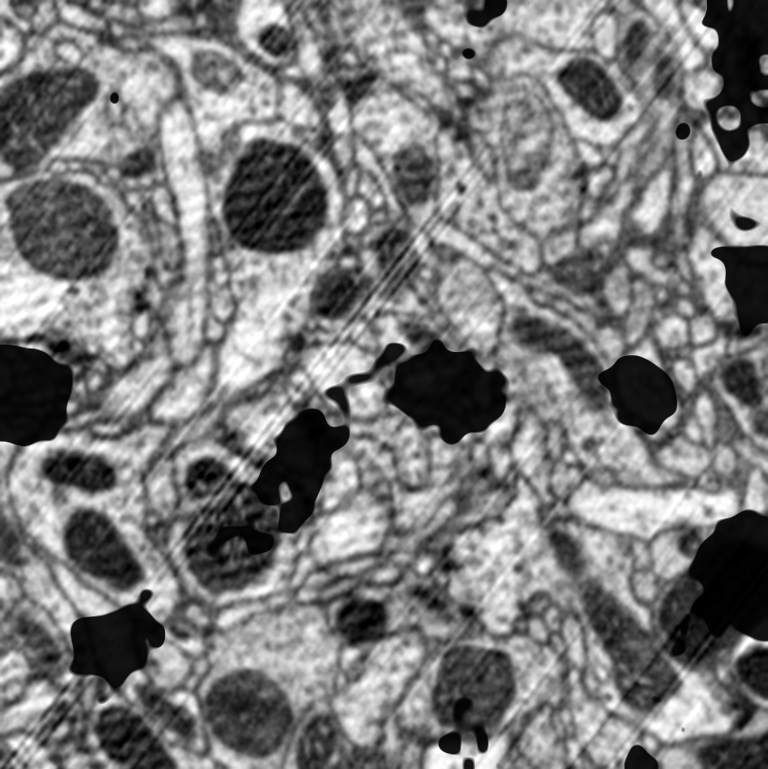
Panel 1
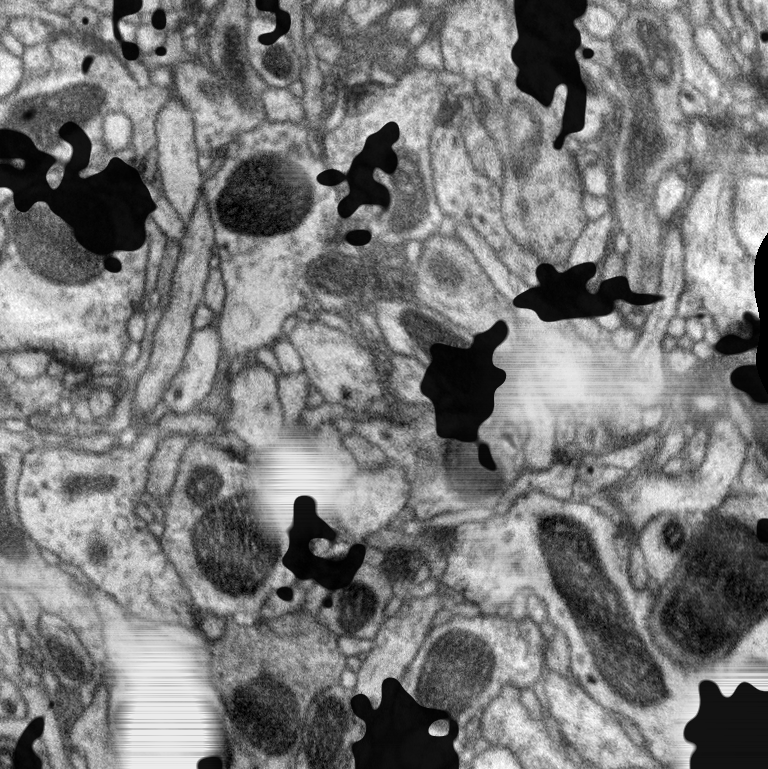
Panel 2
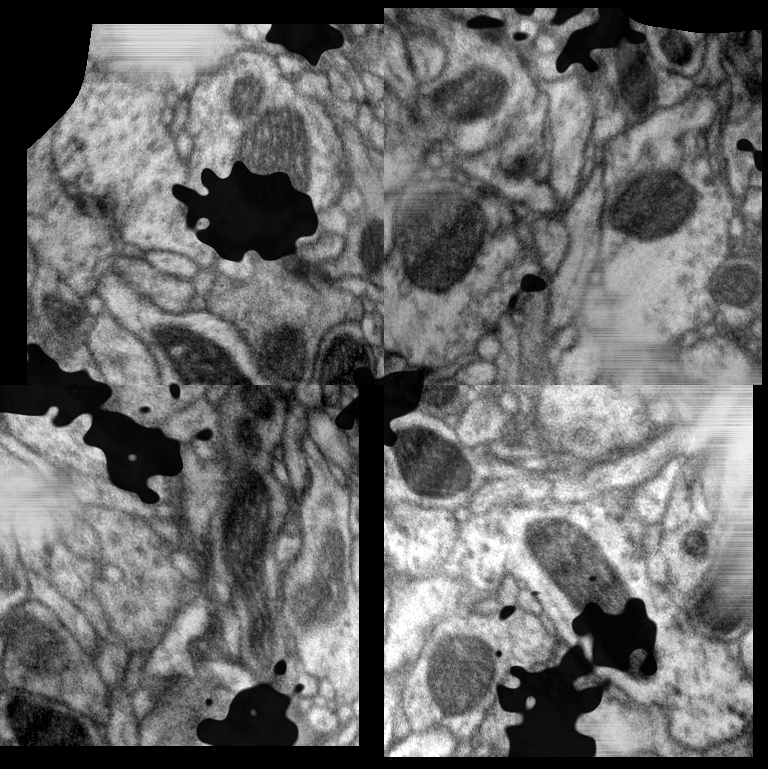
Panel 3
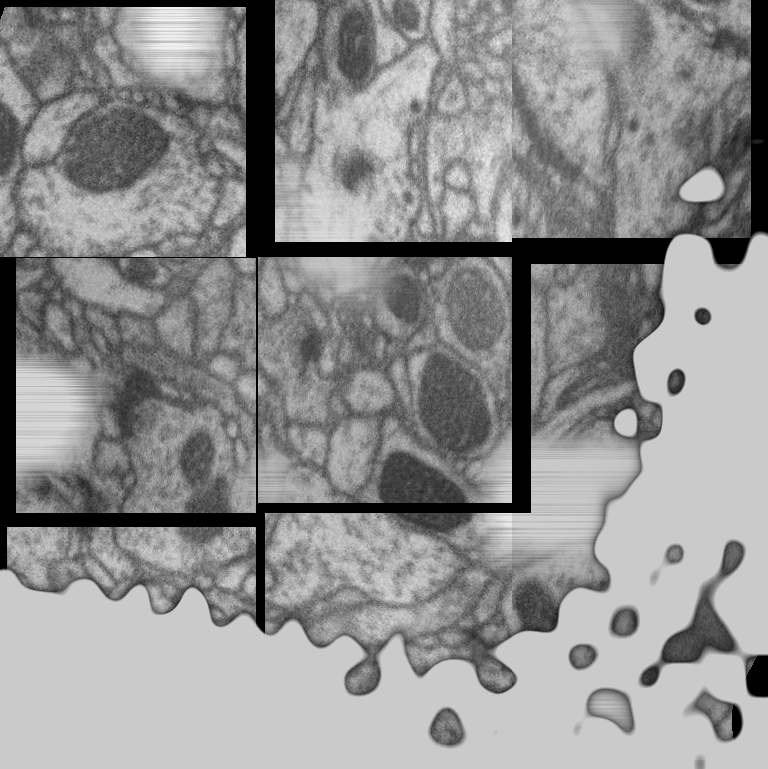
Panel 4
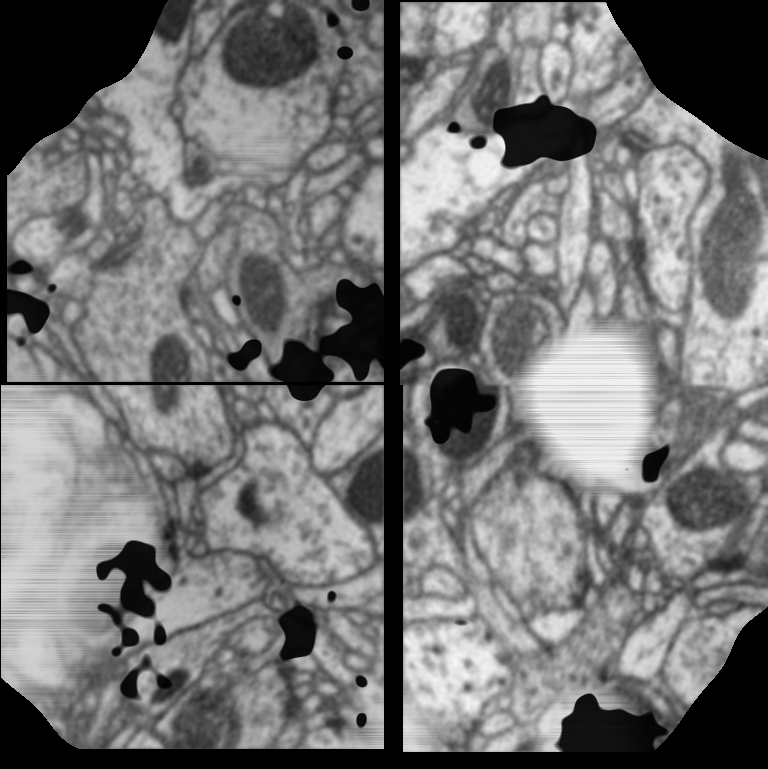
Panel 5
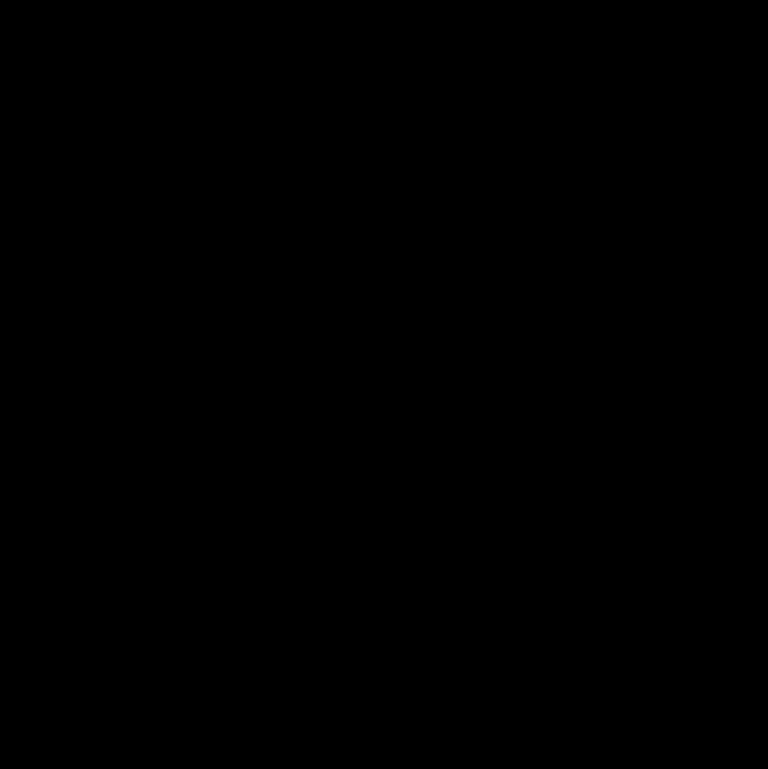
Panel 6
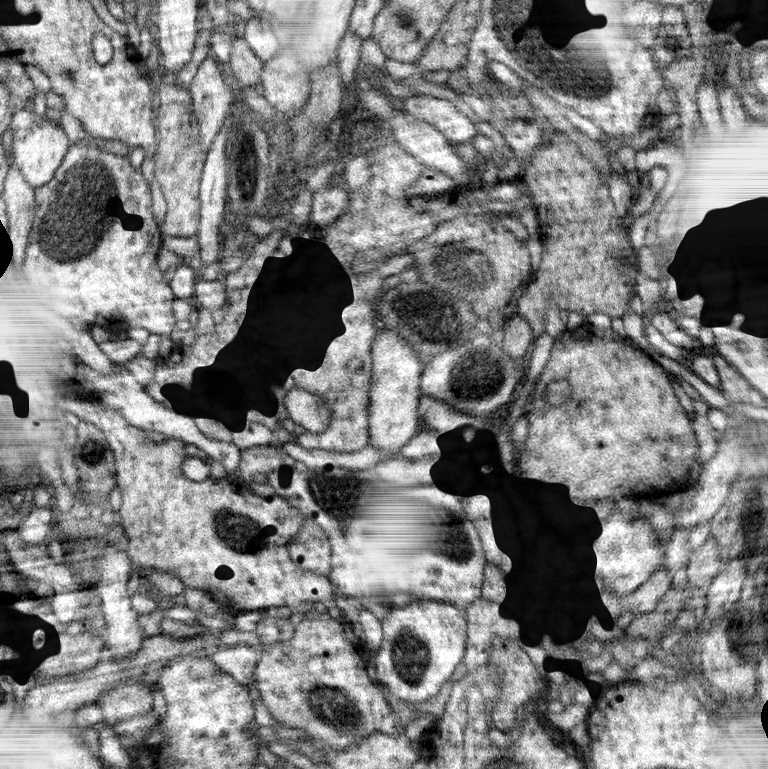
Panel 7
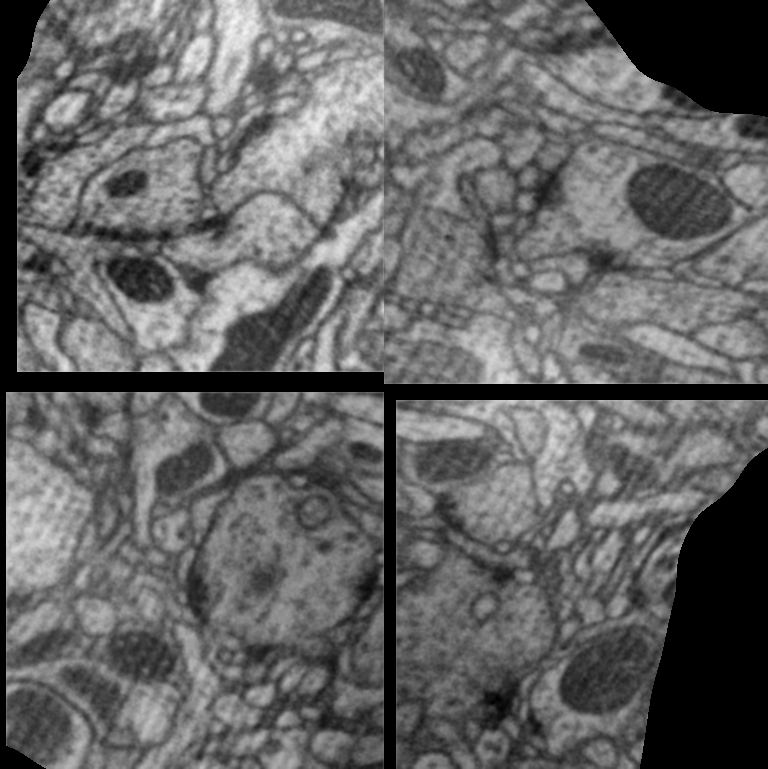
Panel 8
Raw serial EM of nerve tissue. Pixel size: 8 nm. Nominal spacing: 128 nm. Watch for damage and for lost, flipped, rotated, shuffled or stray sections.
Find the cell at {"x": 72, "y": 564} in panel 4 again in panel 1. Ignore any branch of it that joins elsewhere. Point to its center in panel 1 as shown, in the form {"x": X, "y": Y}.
{"x": 167, "y": 666}

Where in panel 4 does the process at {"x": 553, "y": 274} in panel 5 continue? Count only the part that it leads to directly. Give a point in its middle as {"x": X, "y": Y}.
{"x": 457, "y": 209}

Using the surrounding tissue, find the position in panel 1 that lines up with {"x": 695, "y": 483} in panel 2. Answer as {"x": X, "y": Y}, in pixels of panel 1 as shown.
{"x": 717, "y": 499}

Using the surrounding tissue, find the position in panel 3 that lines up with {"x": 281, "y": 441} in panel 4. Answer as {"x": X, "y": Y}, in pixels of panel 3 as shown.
{"x": 350, "y": 86}

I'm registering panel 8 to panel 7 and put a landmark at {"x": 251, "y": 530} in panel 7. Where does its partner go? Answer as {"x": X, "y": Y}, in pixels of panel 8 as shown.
{"x": 309, "y": 176}

